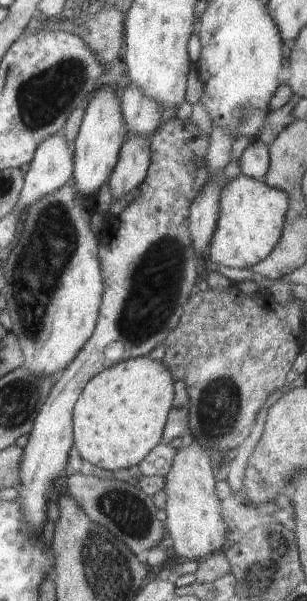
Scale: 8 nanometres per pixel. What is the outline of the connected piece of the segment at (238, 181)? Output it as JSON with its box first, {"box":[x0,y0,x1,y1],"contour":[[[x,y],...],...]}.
{"box":[210,174,288,269],"contour":[[[243,174],[229,180],[219,196],[219,220],[210,240],[210,259],[227,268],[251,269],[279,244],[288,206],[287,192],[265,184],[264,180]]]}

